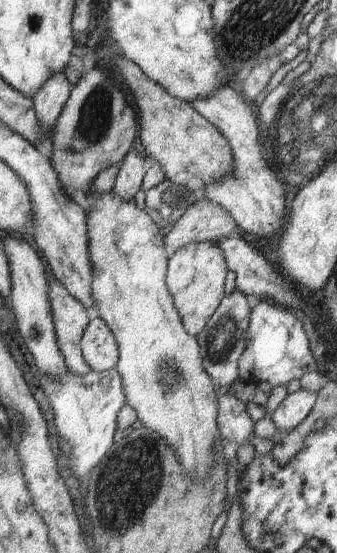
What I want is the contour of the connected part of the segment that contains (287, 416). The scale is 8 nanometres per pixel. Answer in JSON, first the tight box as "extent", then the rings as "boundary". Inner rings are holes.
{"extent":[270,388,316,431],"boundary":[[[301,388],[286,394],[270,414],[276,430],[288,431],[295,428],[309,414],[315,399],[316,393]]]}

